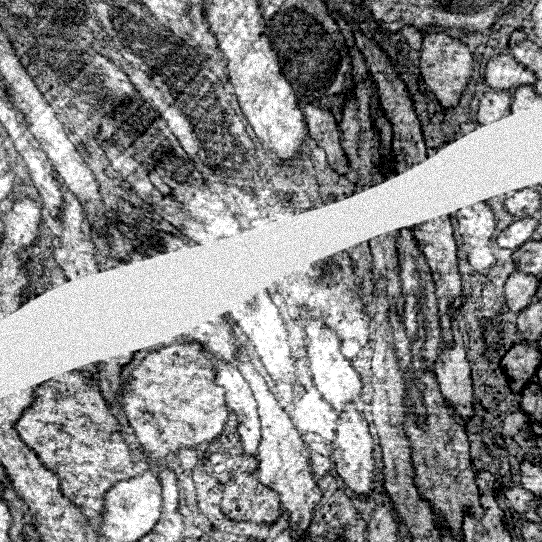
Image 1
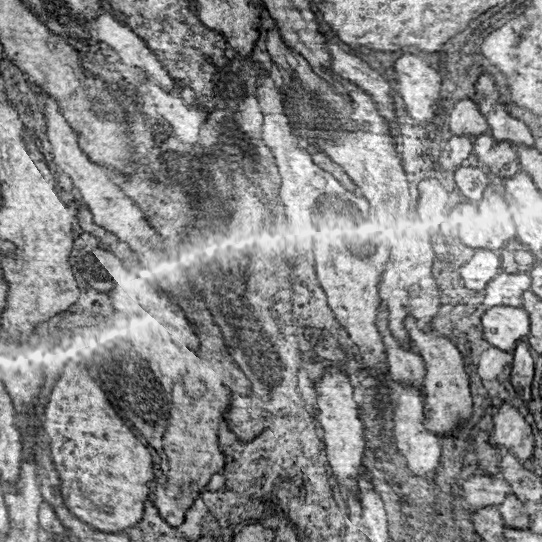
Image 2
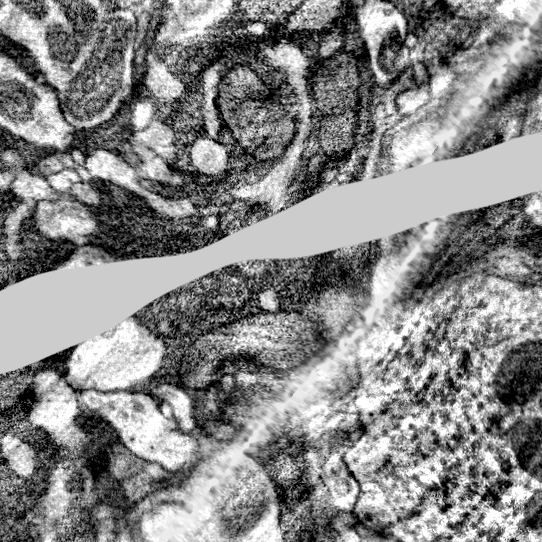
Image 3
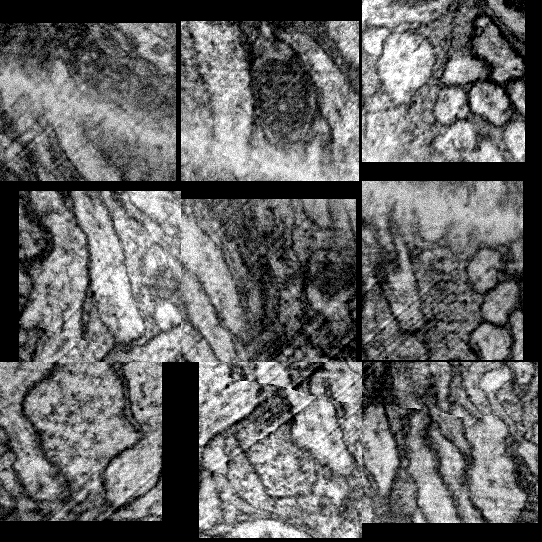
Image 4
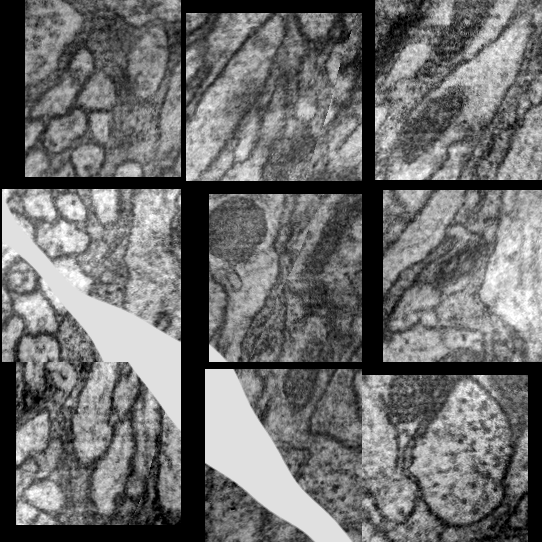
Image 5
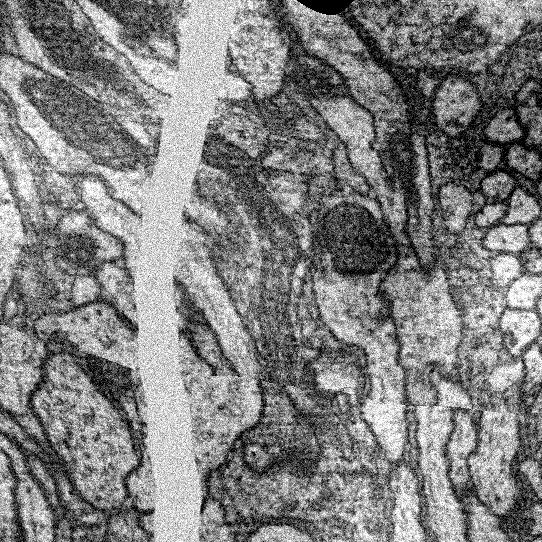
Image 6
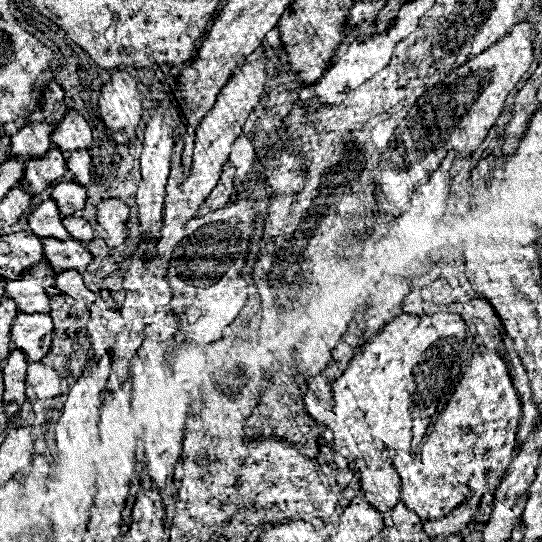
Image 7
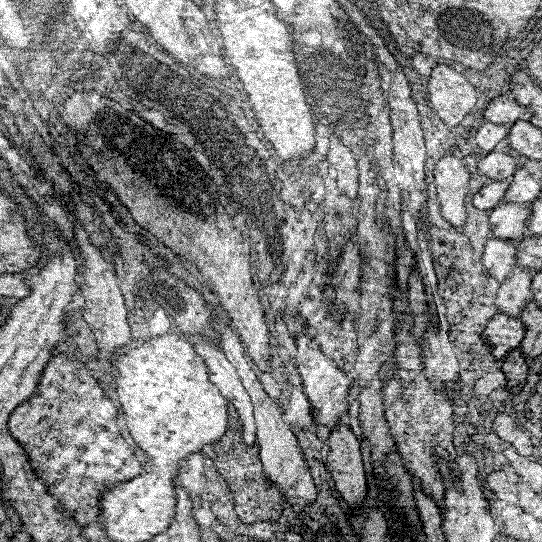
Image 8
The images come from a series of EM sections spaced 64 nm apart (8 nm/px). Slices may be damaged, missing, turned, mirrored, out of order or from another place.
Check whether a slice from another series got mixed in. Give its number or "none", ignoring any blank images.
3

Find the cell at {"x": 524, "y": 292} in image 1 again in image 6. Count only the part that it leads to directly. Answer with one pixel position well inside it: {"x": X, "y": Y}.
{"x": 507, "y": 266}

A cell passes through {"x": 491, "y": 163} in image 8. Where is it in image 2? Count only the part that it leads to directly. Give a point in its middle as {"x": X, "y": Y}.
{"x": 471, "y": 182}

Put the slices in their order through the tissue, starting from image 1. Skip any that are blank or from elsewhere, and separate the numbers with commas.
1, 8, 4, 6, 7, 5, 2

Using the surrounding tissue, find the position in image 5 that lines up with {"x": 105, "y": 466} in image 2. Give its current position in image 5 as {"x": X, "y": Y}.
{"x": 458, "y": 465}

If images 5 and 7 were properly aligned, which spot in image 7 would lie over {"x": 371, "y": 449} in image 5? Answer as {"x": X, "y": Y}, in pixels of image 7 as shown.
{"x": 361, "y": 435}

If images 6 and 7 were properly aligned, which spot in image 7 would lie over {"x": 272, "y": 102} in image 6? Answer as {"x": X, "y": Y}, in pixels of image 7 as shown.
{"x": 299, "y": 95}

